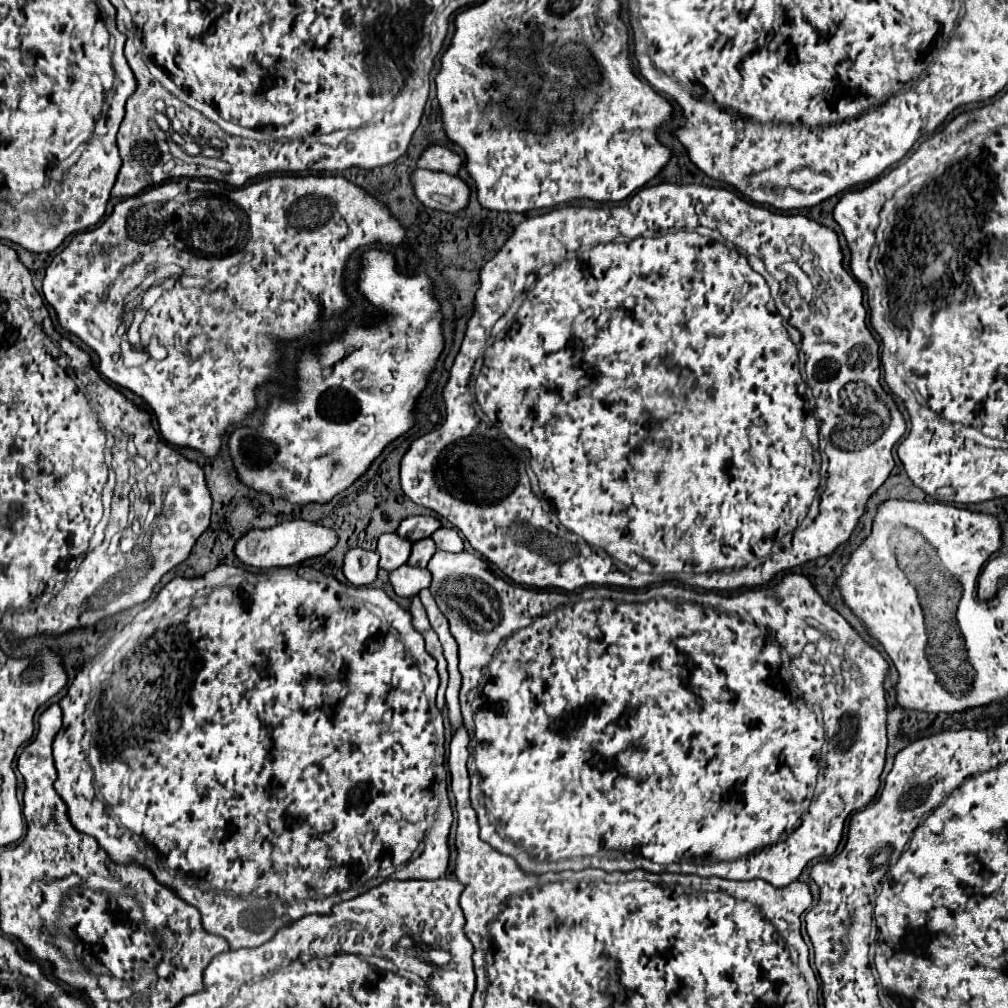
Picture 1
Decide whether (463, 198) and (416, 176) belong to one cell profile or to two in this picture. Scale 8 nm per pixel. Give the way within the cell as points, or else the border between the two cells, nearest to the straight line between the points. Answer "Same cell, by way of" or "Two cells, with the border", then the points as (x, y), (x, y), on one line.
Same cell, by way of (462, 190), (435, 182)

